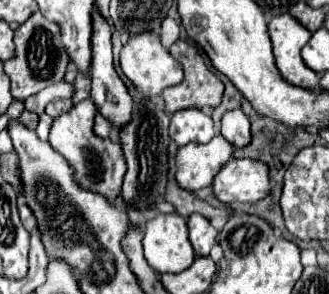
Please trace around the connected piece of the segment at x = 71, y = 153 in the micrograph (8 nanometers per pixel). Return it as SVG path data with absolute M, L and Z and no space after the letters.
M90 98L82 100L62 116L54 118L48 140L50 140L50 146L56 148L56 152L60 152L70 162L76 180L84 188L92 192L100 192L108 200L112 200L114 196L120 194L120 184L126 172L126 160L122 156L122 148L118 142L112 142L110 138L102 140L92 132L94 116L96 116L96 106L92 104L92 100Z

